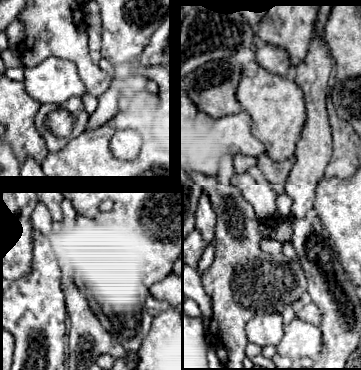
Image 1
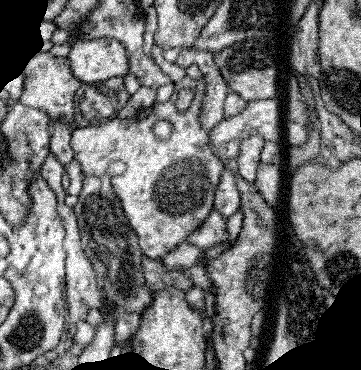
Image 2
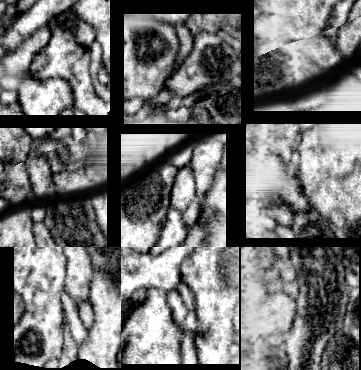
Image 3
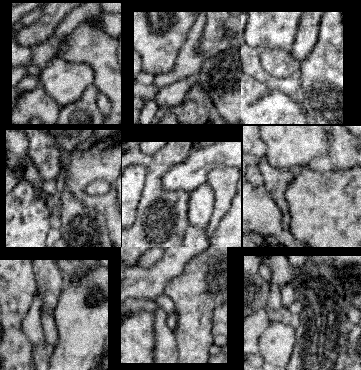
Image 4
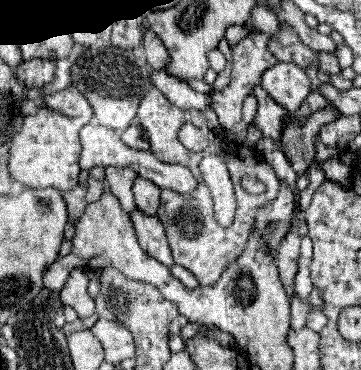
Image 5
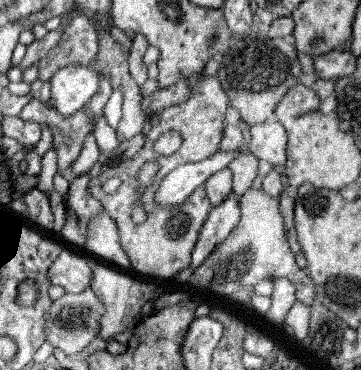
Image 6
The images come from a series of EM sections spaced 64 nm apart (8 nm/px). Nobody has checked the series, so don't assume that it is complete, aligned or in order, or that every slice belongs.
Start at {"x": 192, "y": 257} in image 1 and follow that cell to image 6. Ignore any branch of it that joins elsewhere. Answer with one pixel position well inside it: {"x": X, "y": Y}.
{"x": 220, "y": 223}

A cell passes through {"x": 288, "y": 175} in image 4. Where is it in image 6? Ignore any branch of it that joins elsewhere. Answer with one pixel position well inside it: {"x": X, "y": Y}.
{"x": 287, "y": 202}

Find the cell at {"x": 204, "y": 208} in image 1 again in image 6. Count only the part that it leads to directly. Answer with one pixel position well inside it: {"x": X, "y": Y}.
{"x": 218, "y": 187}

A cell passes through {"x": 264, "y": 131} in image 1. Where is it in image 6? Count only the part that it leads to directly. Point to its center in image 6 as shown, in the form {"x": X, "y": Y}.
{"x": 317, "y": 153}

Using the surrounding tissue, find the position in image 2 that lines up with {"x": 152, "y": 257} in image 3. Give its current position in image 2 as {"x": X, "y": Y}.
{"x": 173, "y": 263}

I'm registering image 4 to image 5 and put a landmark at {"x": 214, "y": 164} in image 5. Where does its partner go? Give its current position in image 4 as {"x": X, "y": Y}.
{"x": 133, "y": 170}

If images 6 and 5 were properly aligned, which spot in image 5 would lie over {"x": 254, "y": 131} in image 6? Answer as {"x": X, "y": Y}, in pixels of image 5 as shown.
{"x": 109, "y": 134}

